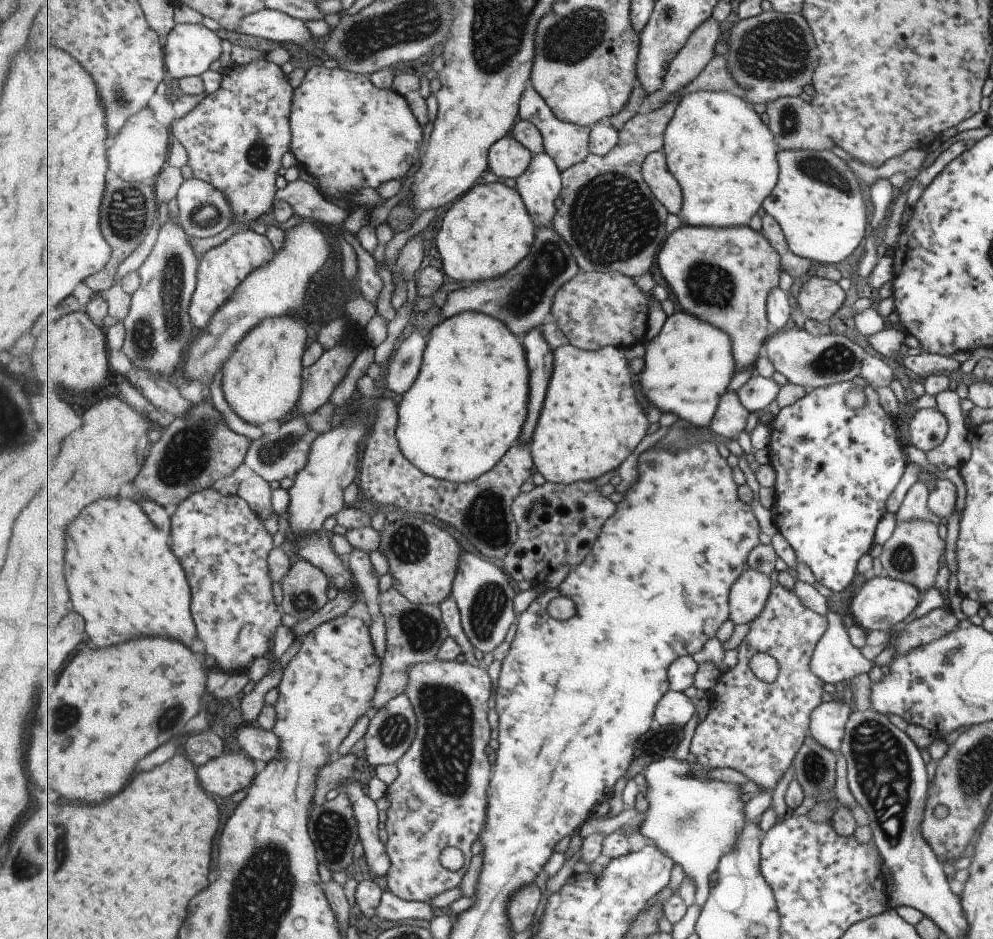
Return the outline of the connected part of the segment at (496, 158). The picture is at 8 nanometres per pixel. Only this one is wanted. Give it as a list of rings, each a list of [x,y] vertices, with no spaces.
[[[514,135],[499,140],[490,151],[490,171],[500,178],[519,179],[534,162],[535,154]]]

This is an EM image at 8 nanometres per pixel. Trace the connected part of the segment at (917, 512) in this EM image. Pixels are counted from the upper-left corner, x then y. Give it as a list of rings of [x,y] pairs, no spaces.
[[[917,479],[906,493],[898,512],[895,514],[897,524],[920,519],[937,522],[938,519],[927,505],[929,494],[930,488],[928,488],[926,482]]]

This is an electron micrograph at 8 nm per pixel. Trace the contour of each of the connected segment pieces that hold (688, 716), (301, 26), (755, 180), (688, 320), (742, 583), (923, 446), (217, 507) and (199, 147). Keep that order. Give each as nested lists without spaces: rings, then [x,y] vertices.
[[[671,689],[657,708],[657,728],[676,727],[679,730],[696,716],[696,704],[688,694]]]
[[[268,8],[247,16],[239,32],[297,45],[308,44],[312,40],[312,30],[302,19]]]
[[[712,89],[688,93],[666,133],[669,167],[685,192],[684,224],[745,227],[765,206],[781,178],[782,148],[773,128],[740,91]]]
[[[682,310],[670,316],[662,328],[660,334],[646,345],[646,368],[640,374],[640,393],[646,402],[654,403],[661,411],[676,412],[680,419],[686,420],[702,429],[710,429],[712,420],[716,416],[718,404],[722,396],[728,392],[734,376],[738,371],[737,357],[733,336],[723,328],[702,320],[700,317]]]
[[[748,567],[745,570],[745,574],[742,575],[742,578],[738,580],[736,584],[733,584],[731,619],[737,625],[752,624],[765,611],[776,585],[776,582],[772,582],[772,578],[770,578],[769,574]]]
[[[936,408],[918,409],[909,424],[909,442],[924,452],[936,448],[945,439],[947,418]]]
[[[210,487],[206,490],[194,493],[189,496],[173,515],[173,538],[172,544],[174,552],[179,556],[180,560],[186,560],[183,564],[186,566],[186,572],[190,572],[190,580],[194,580],[194,616],[198,616],[198,630],[202,640],[208,646],[208,652],[216,658],[217,669],[219,670],[248,670],[248,666],[258,658],[263,656],[268,658],[269,652],[273,649],[274,638],[276,632],[280,628],[280,624],[284,625],[284,620],[288,616],[282,610],[282,604],[276,604],[274,598],[274,580],[272,580],[271,570],[269,567],[269,554],[274,548],[274,536],[268,532],[264,519],[250,506],[247,500],[244,500],[239,494],[234,496],[226,496],[222,494],[216,487]]]
[[[264,58],[245,65],[232,65],[223,76],[221,88],[208,95],[184,118],[173,123],[175,138],[187,149],[188,165],[194,176],[219,188],[229,199],[236,224],[254,224],[258,218],[274,211],[278,196],[278,176],[284,156],[292,152],[292,116],[297,89],[290,74]]]

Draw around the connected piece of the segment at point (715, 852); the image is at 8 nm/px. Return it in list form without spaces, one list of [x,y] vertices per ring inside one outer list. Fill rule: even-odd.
[[[678,756],[655,762],[645,772],[648,798],[643,805],[646,820],[642,822],[644,836],[664,851],[685,871],[697,886],[697,904],[702,908],[712,894],[712,874],[719,872],[722,859],[733,853],[741,834],[749,822],[742,786],[737,783],[712,780],[712,767],[702,767],[698,762],[687,763]]]

